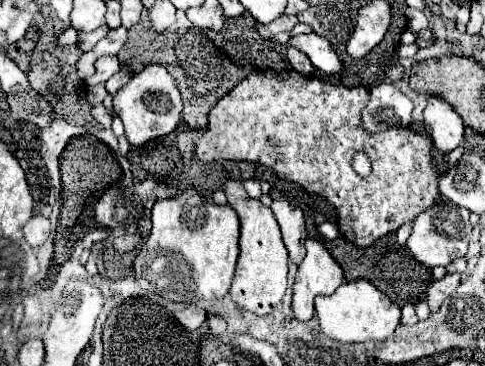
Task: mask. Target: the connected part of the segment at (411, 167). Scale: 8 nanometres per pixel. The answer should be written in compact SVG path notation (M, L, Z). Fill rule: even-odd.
M263 69L263 71L253 71L251 75L247 75L243 81L239 81L209 113L209 127L205 131L205 135L197 141L197 149L195 155L199 161L217 161L217 159L233 159L233 161L251 161L251 163L259 163L265 165L269 169L273 169L277 173L279 179L283 181L291 181L297 183L301 187L305 187L307 191L325 197L329 203L335 205L337 209L337 225L341 235L351 241L357 247L369 247L373 241L377 241L379 237L397 231L403 223L413 221L421 211L425 211L427 207L433 205L433 201L439 197L439 189L437 189L437 181L439 181L439 173L437 169L431 165L431 139L417 135L415 131L411 131L409 127L397 127L397 129L389 129L389 131L381 131L371 135L369 131L365 131L365 127L361 127L361 111L365 109L365 105L369 103L369 89L367 87L341 87L341 85L331 85L325 83L317 77L303 77L297 71L271 71L271 69ZM363 151L369 161L371 161L371 175L367 177L359 177L355 173L353 165L353 155Z

